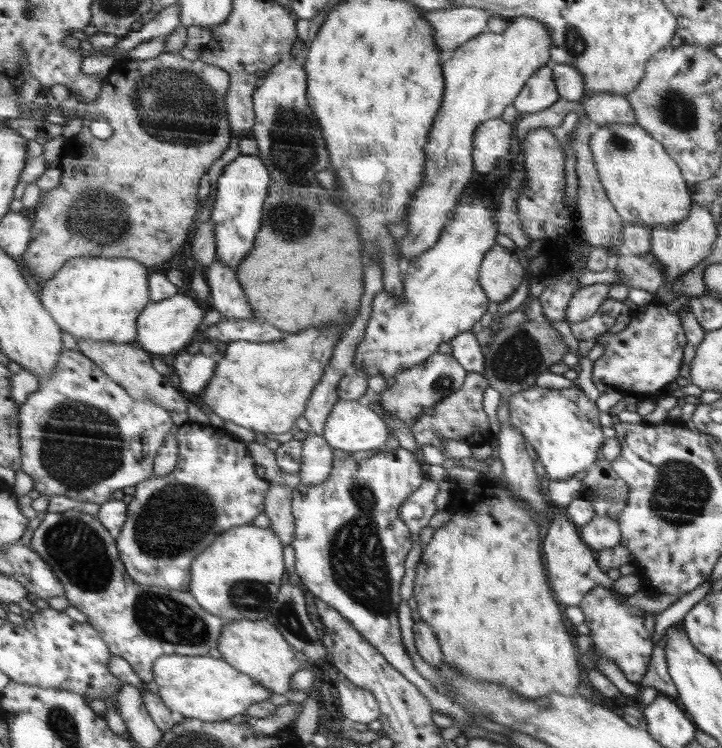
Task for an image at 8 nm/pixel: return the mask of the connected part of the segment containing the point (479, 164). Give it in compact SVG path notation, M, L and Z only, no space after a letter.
M494 118L483 123L474 136L474 168L478 174L488 174L500 156L510 152L510 124Z

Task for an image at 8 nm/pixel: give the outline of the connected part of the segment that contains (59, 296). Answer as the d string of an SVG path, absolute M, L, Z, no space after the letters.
M81 257L70 260L48 283L41 287L41 301L61 324L63 332L69 332L79 342L81 338L106 340L118 344L138 341L138 321L146 307L152 303L150 277L153 268L134 259Z

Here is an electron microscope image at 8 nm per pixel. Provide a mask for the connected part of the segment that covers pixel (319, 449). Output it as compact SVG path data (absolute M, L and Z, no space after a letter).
M308 430L308 437L302 440L302 460L300 470L300 482L304 486L320 484L328 478L336 459L332 453L333 448L326 442L323 435L313 434Z

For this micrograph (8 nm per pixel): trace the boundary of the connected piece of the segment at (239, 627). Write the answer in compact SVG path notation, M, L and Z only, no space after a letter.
M243 619L224 624L218 641L217 649L224 661L228 661L233 668L253 677L258 684L269 688L272 693L286 694L290 690L294 673L309 669L313 665L307 663L304 666L304 662L300 662L294 656L290 643L285 640L282 633L266 619L258 621Z

